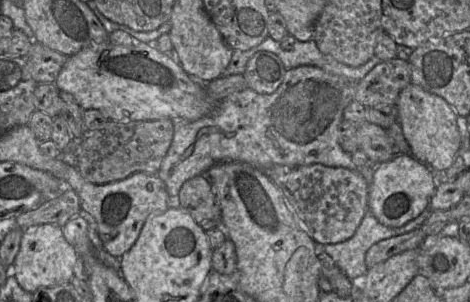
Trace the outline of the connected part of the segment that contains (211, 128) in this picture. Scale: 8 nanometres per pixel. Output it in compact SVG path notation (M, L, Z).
M298 66L286 70L281 85L272 94L260 94L247 87L223 99L210 114L198 120L172 120L173 140L157 173L170 197L170 206L179 207L178 195L186 181L206 175L211 167L221 162L245 162L256 169L266 169L273 165L297 167L310 164L344 167L359 172L369 185L373 168L368 164L356 166L351 153L344 151L339 144L339 125L345 107L354 100L357 82L330 74L316 66Z

